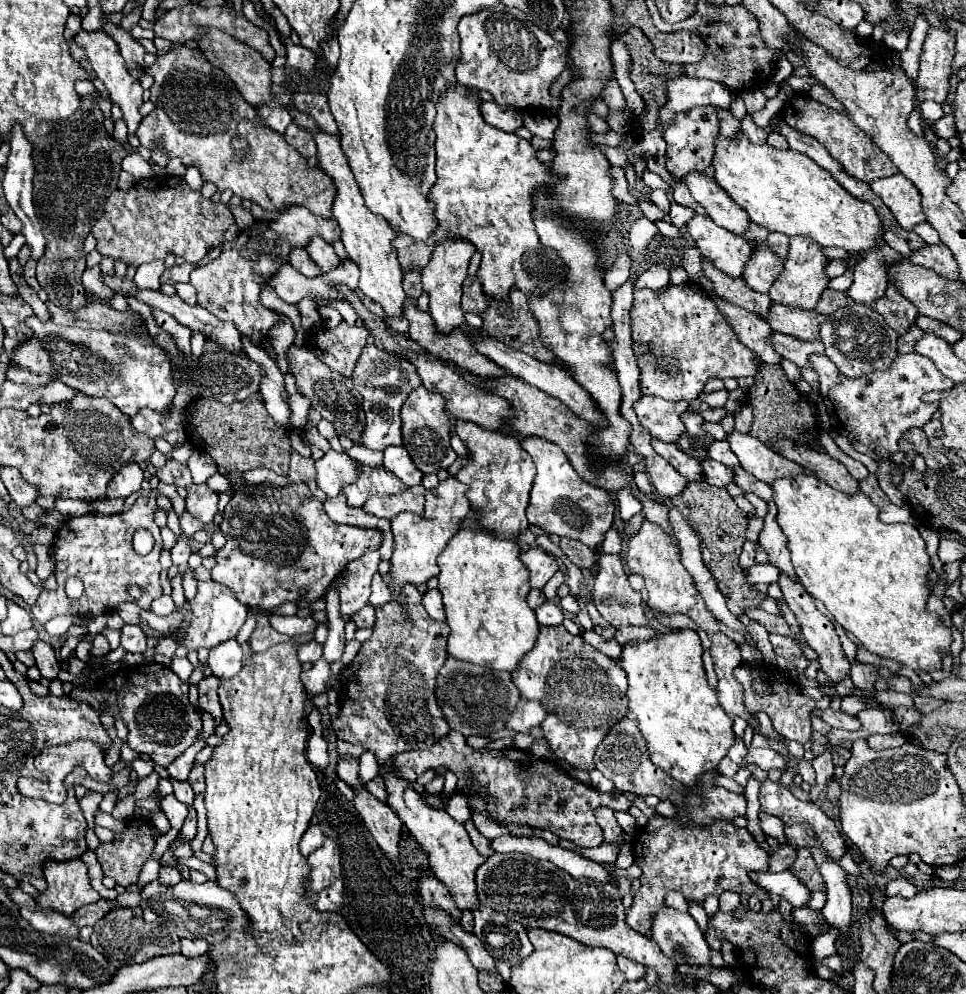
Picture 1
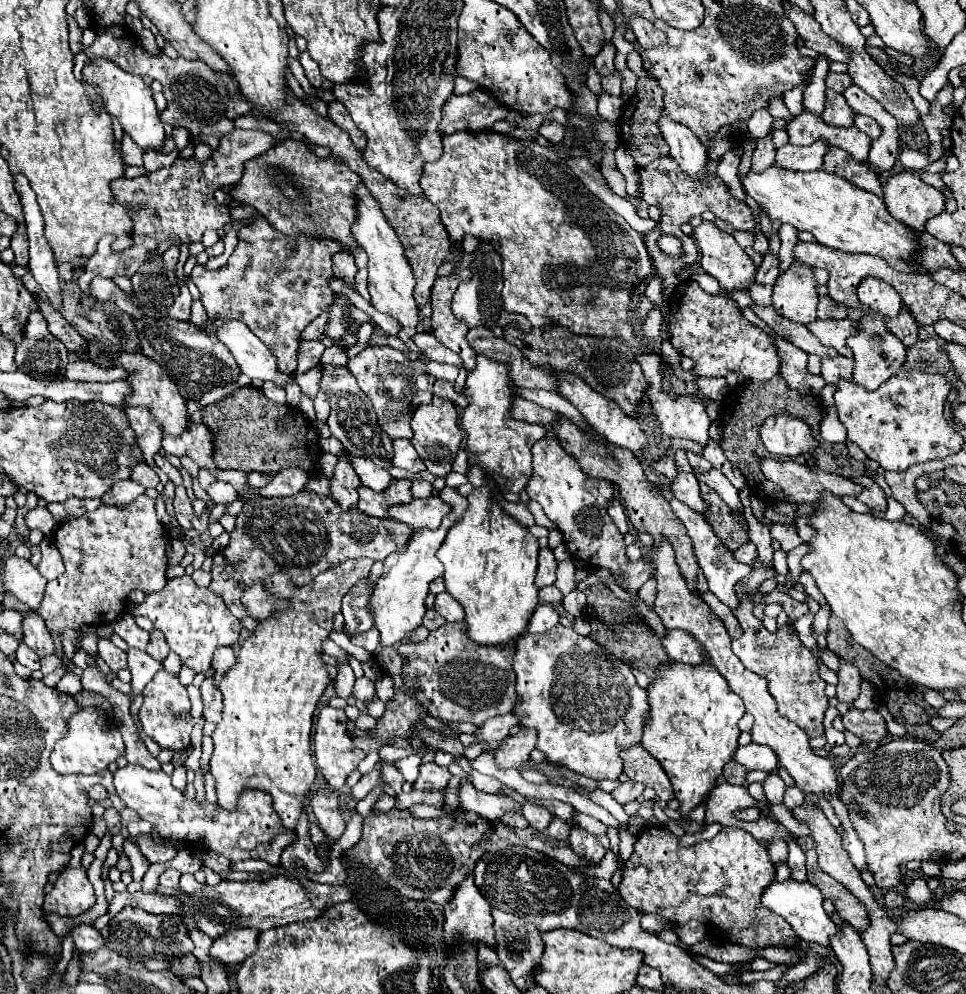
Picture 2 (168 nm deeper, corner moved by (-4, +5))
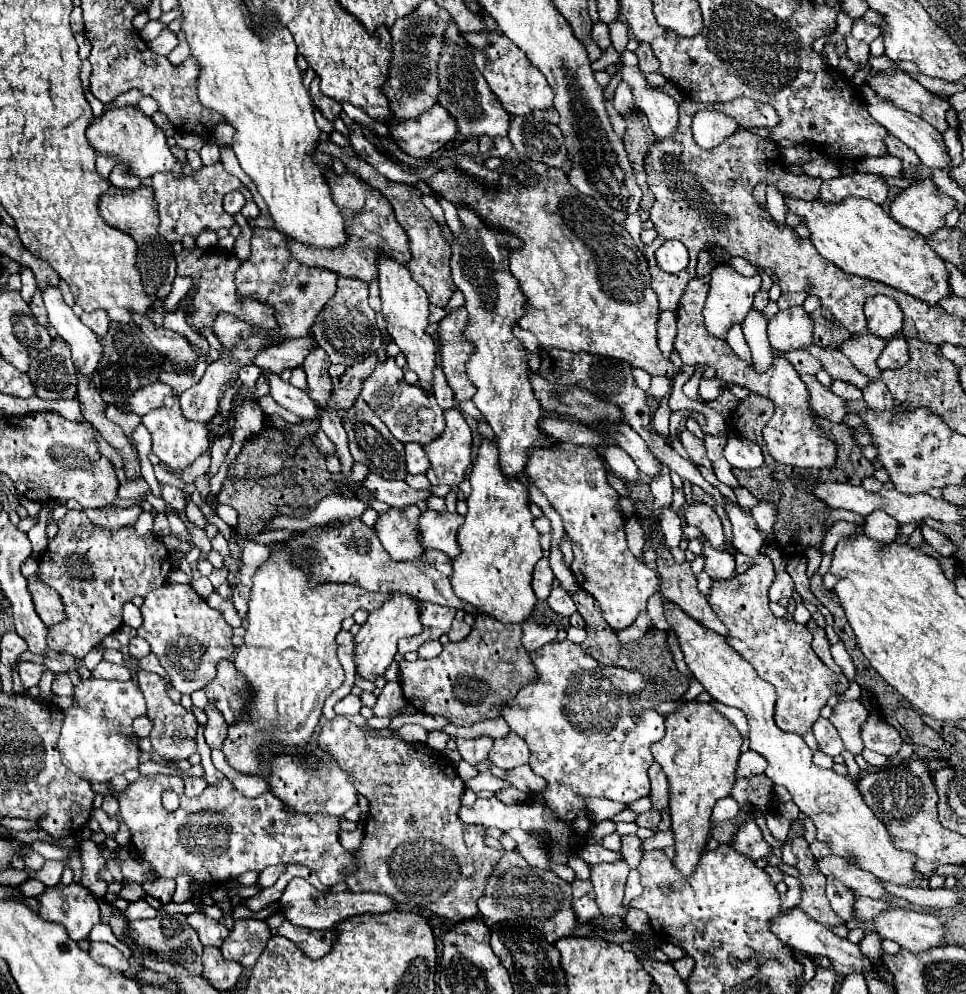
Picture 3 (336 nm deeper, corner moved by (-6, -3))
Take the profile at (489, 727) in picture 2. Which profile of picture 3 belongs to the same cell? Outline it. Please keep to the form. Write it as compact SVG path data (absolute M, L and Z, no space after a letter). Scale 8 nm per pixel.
M488 736L472 738L472 740L456 738L456 750L460 752L462 760L466 760L470 766L476 766L480 762L486 762L492 744L494 744L494 740L488 738Z

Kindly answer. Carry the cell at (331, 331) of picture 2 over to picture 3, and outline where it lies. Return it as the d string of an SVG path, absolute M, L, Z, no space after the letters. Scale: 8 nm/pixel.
M338 278L338 290L312 324L312 336L326 350L330 364L352 366L376 354L382 346L382 332L376 326L376 312L368 306L368 284L354 278Z

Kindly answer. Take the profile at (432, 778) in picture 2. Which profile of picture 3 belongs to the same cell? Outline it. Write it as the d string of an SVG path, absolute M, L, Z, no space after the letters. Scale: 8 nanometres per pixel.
M336 716L332 722L326 722L326 724L324 724L324 728L322 728L322 732L320 732L320 738L318 738L320 746L324 746L324 748L330 750L330 754L334 756L334 760L338 762L338 766L354 778L354 784L356 784L358 792L360 792L362 796L366 796L366 800L370 802L370 820L366 822L366 836L364 836L364 840L362 840L362 846L360 846L360 852L358 852L360 856L356 856L356 858L360 860L360 862L358 862L360 866L358 866L358 872L356 872L356 874L352 874L352 876L346 878L348 888L350 888L352 892L380 892L380 894L392 896L392 898L398 900L400 904L406 904L406 906L410 906L410 908L430 910L432 914L442 916L442 918L448 918L448 920L452 920L452 922L464 922L464 920L468 920L468 918L476 918L476 916L478 916L478 906L476 906L476 902L478 902L478 898L484 894L484 884L486 884L488 876L492 874L492 866L498 864L500 852L494 850L494 848L488 848L488 846L484 844L484 840L482 840L484 826L464 824L464 822L458 818L458 808L460 808L460 796L462 796L462 792L464 792L464 782L462 782L460 776L456 774L456 770L454 770L452 766L448 766L448 764L446 764L446 766L436 766L436 764L428 766L426 762L432 760L432 754L430 754L428 750L418 750L418 748L416 748L416 746L426 746L426 744L420 744L420 742L412 744L412 742L404 742L404 740L400 740L400 738L372 738L370 732L372 732L370 726L368 726L368 728L366 728L366 726L356 726L356 724L352 724L346 716Z

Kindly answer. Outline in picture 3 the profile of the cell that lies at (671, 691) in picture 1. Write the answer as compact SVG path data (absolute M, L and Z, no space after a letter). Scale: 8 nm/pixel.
M684 702L674 714L666 716L666 736L652 744L654 760L662 766L670 786L670 818L676 856L672 864L682 876L696 870L696 862L704 854L708 834L712 830L712 808L720 798L730 796L736 782L734 770L740 756L742 736L738 730L710 704Z

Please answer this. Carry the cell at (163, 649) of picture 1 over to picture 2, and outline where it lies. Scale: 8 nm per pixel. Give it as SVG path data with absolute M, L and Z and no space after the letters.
M154 630L154 632L150 634L150 642L148 642L148 646L146 646L146 652L148 652L152 658L160 660L160 662L166 658L166 654L170 652L170 648L168 648L166 638L162 636L162 632Z

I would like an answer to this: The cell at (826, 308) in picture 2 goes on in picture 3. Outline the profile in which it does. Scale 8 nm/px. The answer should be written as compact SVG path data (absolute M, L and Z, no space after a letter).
M824 316L814 318L814 342L822 348L838 348L844 340L850 338L850 332L836 324L834 320L828 320Z

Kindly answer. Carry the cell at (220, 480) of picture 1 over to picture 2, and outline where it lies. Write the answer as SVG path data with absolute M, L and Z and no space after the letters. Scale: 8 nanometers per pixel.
M216 480L216 482L212 482L208 488L206 488L206 494L210 496L210 500L212 502L220 502L220 504L230 504L230 502L234 502L236 500L236 490L234 490L234 486L230 484L230 482L220 482L220 480Z

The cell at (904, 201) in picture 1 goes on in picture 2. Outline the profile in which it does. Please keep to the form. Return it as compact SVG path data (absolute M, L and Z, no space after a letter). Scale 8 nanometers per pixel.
M904 170L894 174L882 188L888 212L912 230L924 230L926 220L944 210L944 194L924 184L916 172Z

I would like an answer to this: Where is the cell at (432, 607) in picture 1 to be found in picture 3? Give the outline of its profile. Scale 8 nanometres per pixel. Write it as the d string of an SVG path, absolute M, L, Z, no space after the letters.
M454 620L454 624L452 624L452 630L450 630L448 638L450 638L450 642L460 642L460 640L464 640L464 638L470 634L470 630L472 630L472 628L470 628L466 622Z

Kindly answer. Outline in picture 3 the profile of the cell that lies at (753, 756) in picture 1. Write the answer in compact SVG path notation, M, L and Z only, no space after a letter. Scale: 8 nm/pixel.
M746 750L740 754L736 776L754 776L754 774L762 774L764 770L766 770L766 760L758 752Z

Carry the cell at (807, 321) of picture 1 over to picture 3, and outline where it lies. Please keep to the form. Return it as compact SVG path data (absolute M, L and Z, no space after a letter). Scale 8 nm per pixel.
M858 334L858 336L852 336L848 342L844 342L840 346L840 352L844 356L848 356L850 362L862 374L866 374L870 380L876 380L882 374L876 368L876 360L878 360L880 352L884 350L884 344L886 344L886 340L880 340L872 334Z

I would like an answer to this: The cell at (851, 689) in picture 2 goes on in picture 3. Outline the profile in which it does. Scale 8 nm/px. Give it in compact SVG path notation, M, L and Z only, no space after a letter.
M858 700L838 702L834 706L834 714L830 716L830 722L834 724L834 728L838 730L844 742L844 748L854 756L858 756L864 750L860 740L860 728L866 722L866 718L868 718L868 710Z

